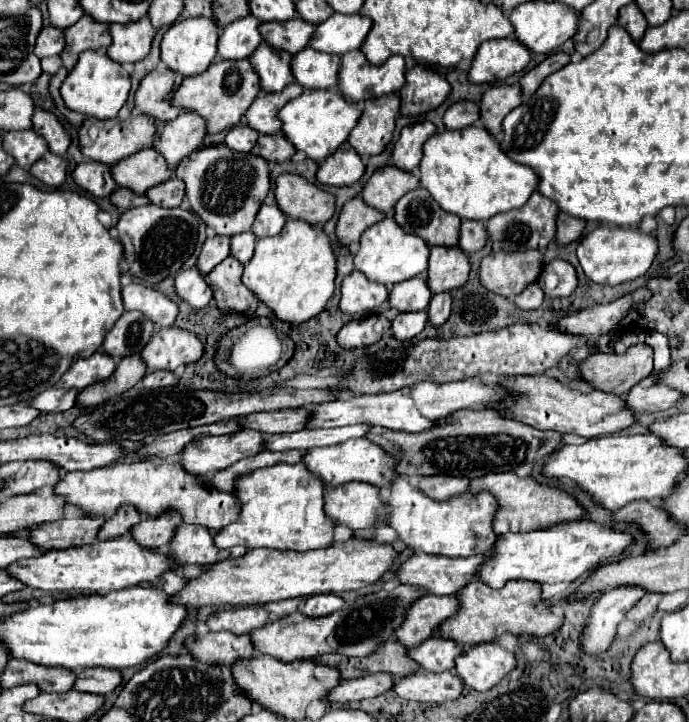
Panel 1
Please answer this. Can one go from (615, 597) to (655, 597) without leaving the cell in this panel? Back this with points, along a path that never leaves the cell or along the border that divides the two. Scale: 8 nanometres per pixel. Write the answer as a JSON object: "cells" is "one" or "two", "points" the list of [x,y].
{"cells":"two","points":[[626,617],[626,614],[642,598],[644,598],[646,594],[649,593]]}

